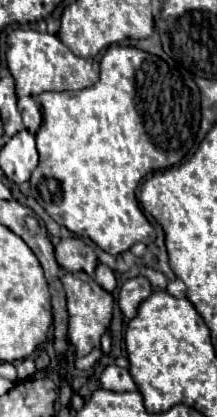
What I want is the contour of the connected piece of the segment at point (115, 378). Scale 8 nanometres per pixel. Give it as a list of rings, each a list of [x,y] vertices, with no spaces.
[[[116,364],[106,366],[102,376],[100,376],[100,384],[106,390],[114,390],[114,392],[132,392],[136,390],[136,384],[130,376],[130,372],[126,368],[120,368]]]

